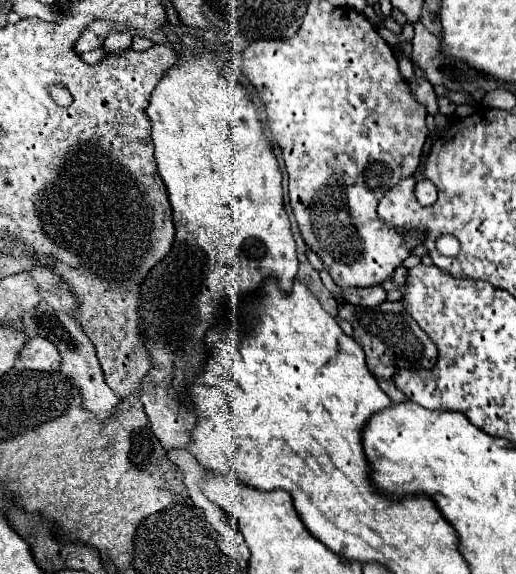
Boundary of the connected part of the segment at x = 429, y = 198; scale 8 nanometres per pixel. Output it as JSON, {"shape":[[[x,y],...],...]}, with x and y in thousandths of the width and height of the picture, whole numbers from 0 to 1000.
{"shape":[[[812,314],[804,321],[804,341],[808,341],[808,352],[816,359],[835,359],[839,357],[849,345],[849,331],[843,328],[839,317],[831,314]]]}

